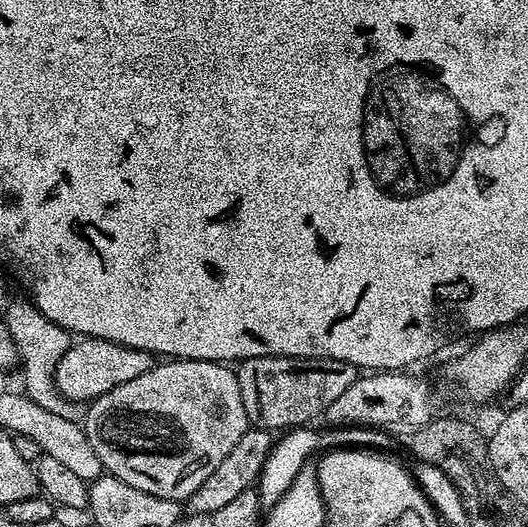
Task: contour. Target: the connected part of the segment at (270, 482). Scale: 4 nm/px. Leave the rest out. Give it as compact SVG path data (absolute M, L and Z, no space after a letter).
M339 426L336 428L324 428L319 432L314 428L292 429L284 433L276 441L266 458L265 466L262 468L262 474L257 481L257 491L259 493L260 505L264 509L272 508L280 498L283 497L286 490L290 488L297 472L301 470L306 461L312 459L316 454L324 451L333 450L340 447L354 448L381 448L385 442L386 433L380 429L368 429L363 426Z

